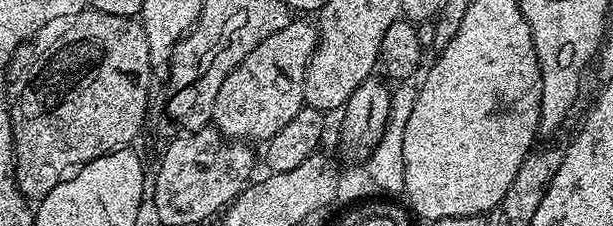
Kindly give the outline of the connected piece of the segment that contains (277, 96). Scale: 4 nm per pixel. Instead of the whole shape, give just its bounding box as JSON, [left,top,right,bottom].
[212,17,318,145]

